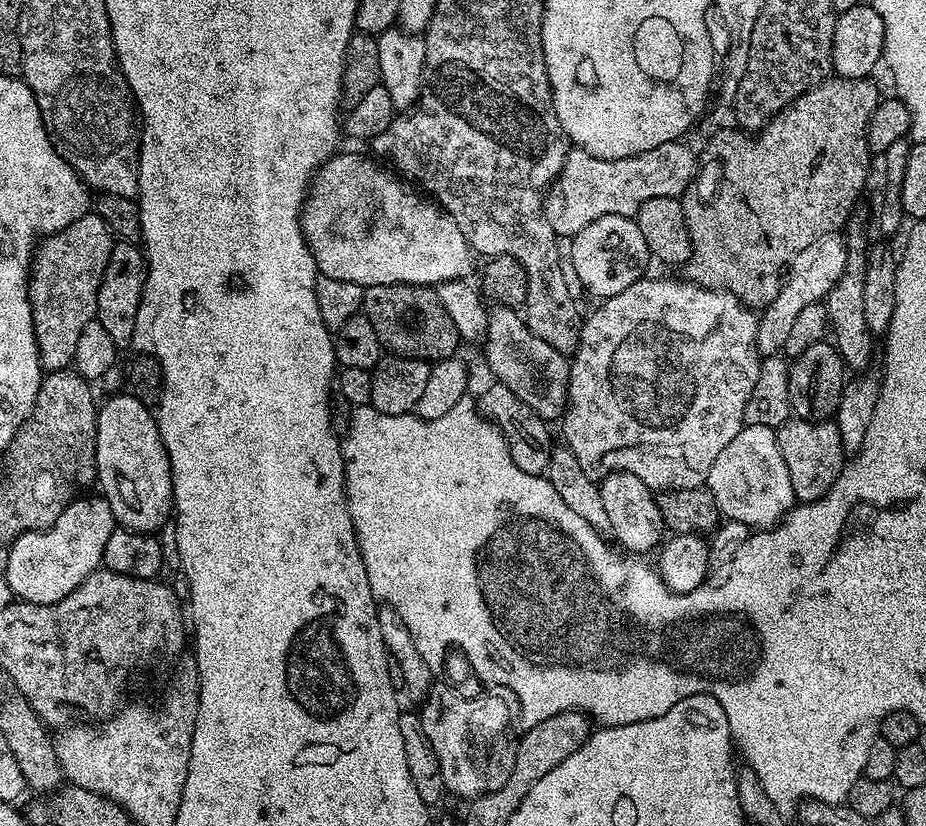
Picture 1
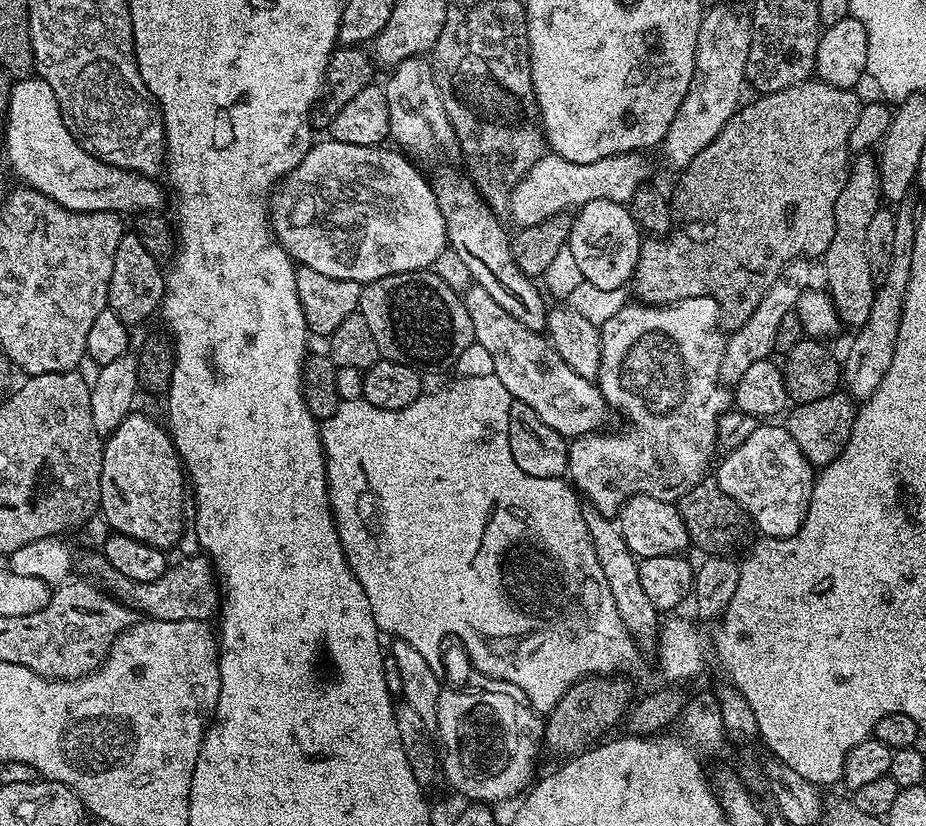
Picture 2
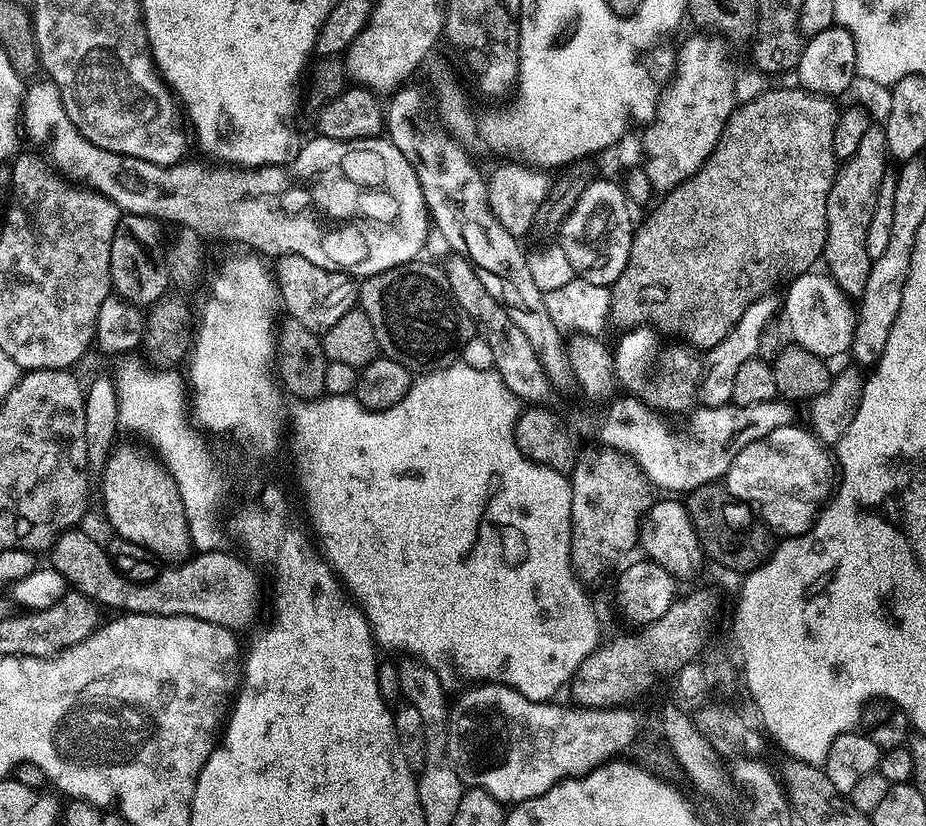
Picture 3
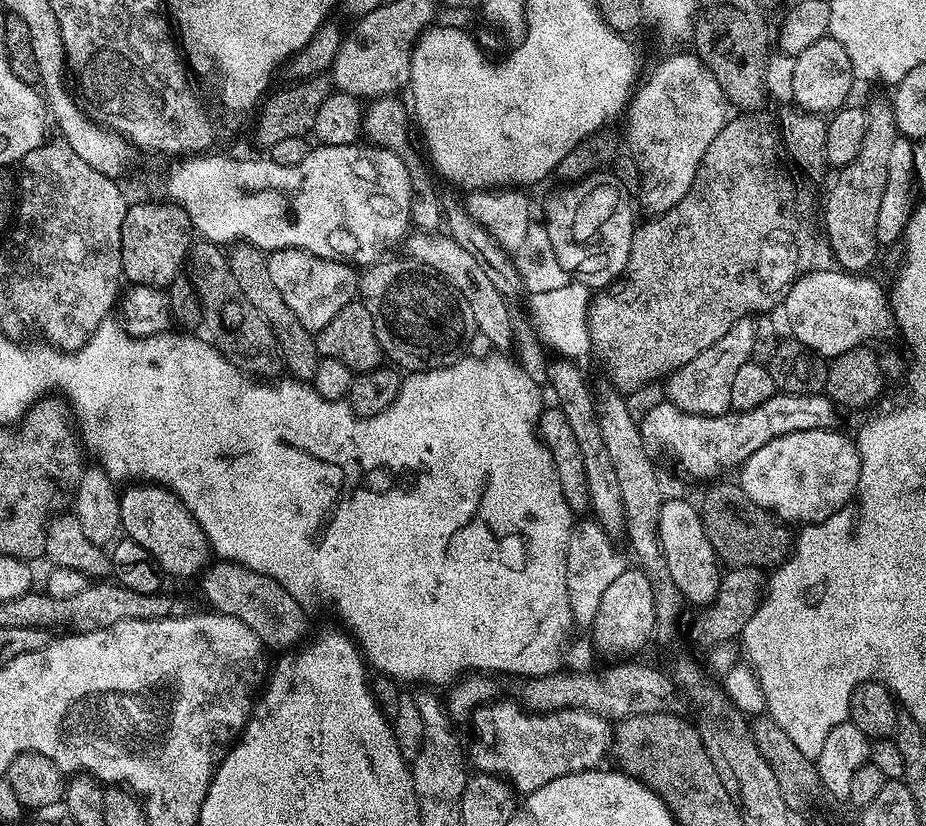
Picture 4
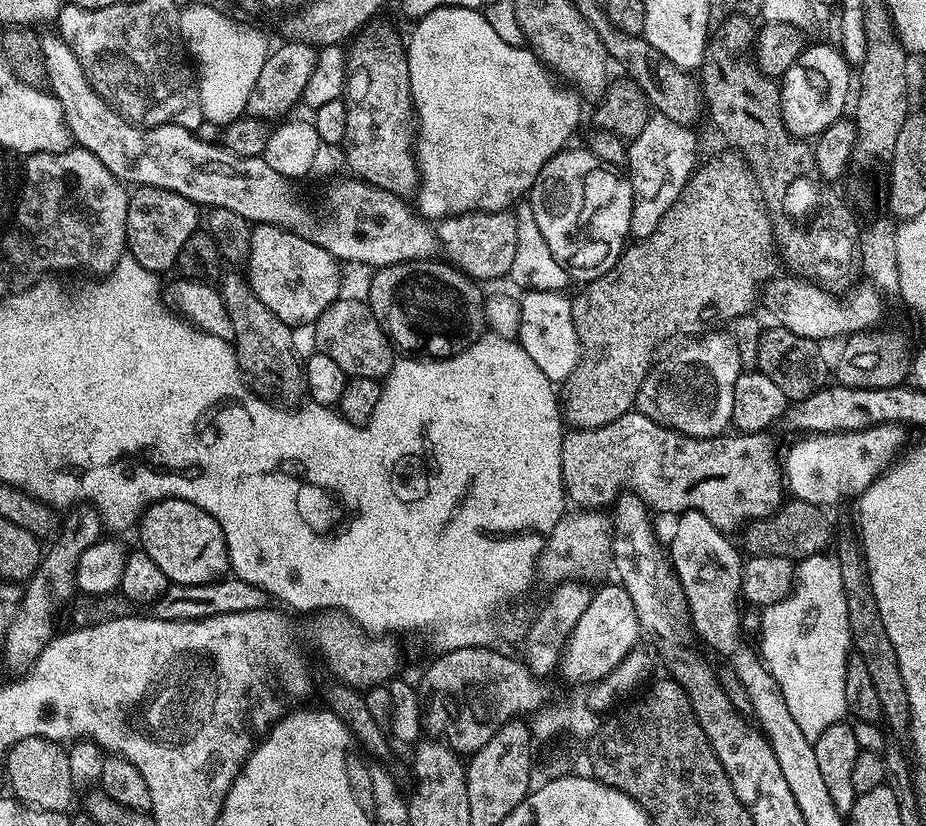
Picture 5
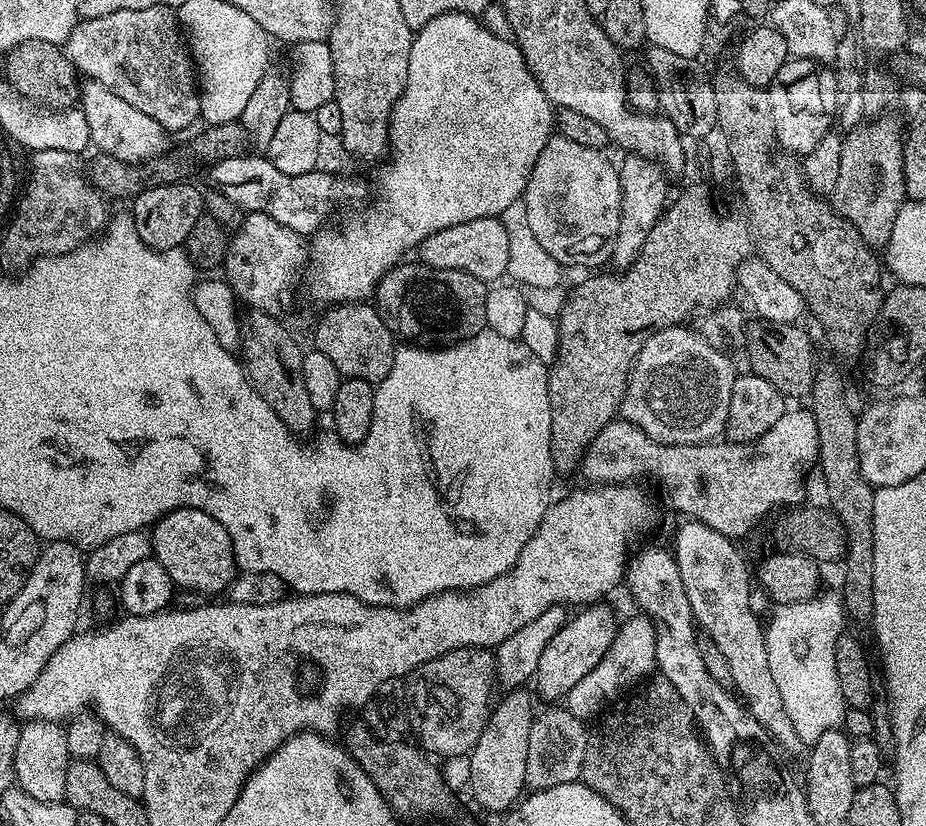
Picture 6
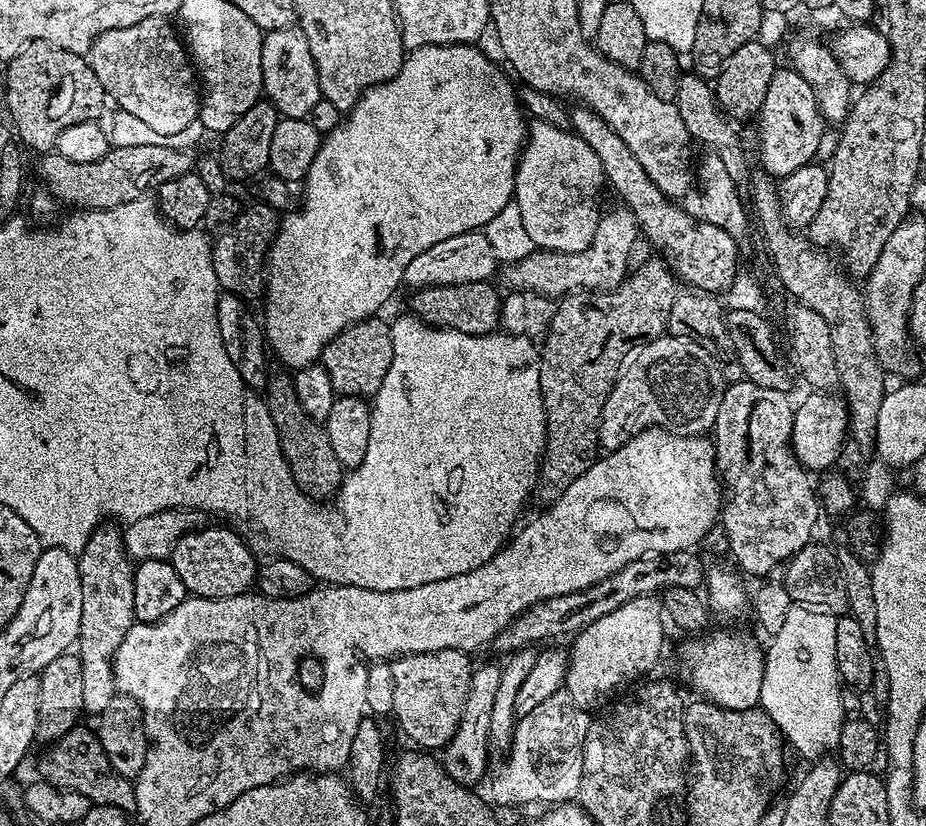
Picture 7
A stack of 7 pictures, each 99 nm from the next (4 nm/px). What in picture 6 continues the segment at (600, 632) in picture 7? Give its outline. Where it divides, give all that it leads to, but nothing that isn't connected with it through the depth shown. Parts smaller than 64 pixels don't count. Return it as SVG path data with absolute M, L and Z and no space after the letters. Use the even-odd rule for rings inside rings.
M635 614L630 620L624 621L617 629L610 650L603 656L602 662L594 670L590 670L581 682L565 696L566 709L582 720L589 721L594 716L599 717L614 701L620 697L620 692L629 691L638 680L643 681L656 669L657 642L656 631L649 618L643 614ZM652 671L652 673L650 673Z

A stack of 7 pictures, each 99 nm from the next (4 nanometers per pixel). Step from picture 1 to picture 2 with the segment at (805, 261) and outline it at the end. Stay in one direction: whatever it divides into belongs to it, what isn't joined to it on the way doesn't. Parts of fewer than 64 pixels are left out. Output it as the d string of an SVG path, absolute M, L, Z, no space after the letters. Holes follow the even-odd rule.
M803 259L794 260L787 264L778 274L774 286L770 286L770 290L766 290L762 302L758 302L754 314L750 314L750 318L746 318L746 322L727 337L719 374L725 385L736 385L738 378L742 378L742 373L749 366L754 362L769 359L773 355L778 326L782 326L782 318L786 318L786 314L794 311L799 296L809 287L808 268L804 264L807 263Z

